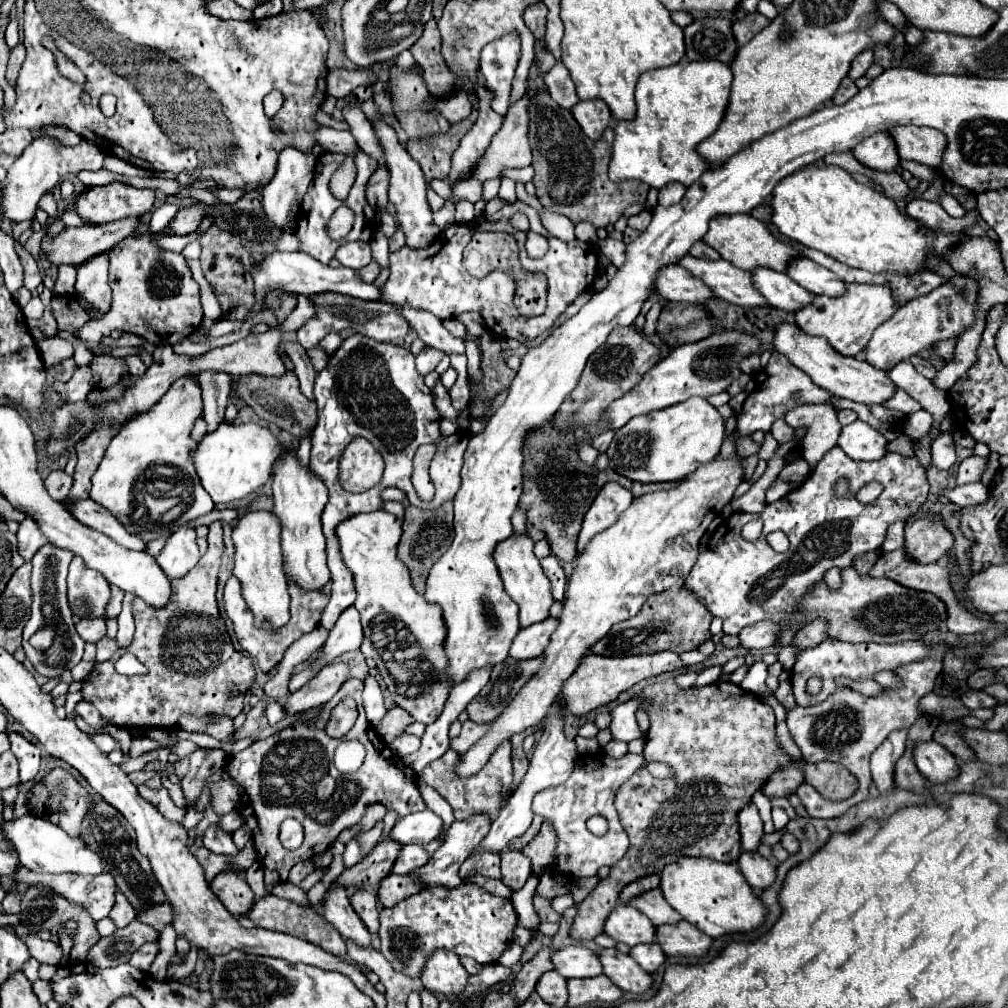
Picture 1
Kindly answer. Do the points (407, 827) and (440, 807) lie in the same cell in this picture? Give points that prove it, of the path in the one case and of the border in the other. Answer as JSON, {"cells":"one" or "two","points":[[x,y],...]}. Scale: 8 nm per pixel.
{"cells":"two","points":[[426,808],[433,810],[444,821],[444,831],[442,832],[440,839]]}

